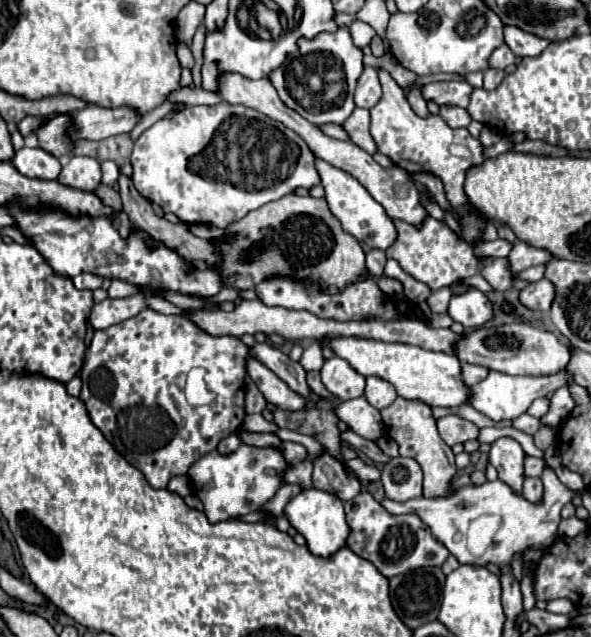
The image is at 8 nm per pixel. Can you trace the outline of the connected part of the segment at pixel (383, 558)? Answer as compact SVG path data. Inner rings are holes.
M362 491L354 499L344 503L346 509L346 521L352 529L346 545L360 557L368 559L376 565L376 569L384 577L394 577L418 567L442 567L442 563L448 559L450 551L426 531L426 525L418 515L390 515L370 493Z

